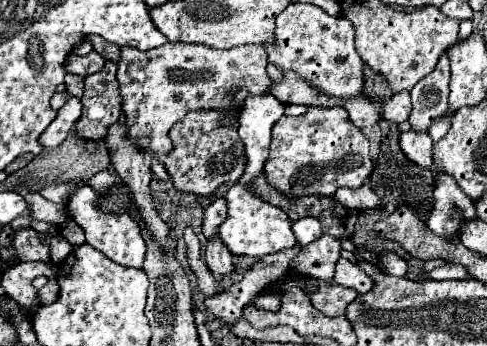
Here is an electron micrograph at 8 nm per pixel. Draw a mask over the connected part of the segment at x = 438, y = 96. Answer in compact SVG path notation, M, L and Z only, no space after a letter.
M442 53L436 69L430 75L422 77L422 81L418 81L410 91L414 105L410 113L410 125L414 131L428 131L436 117L448 113L448 81L448 55Z

